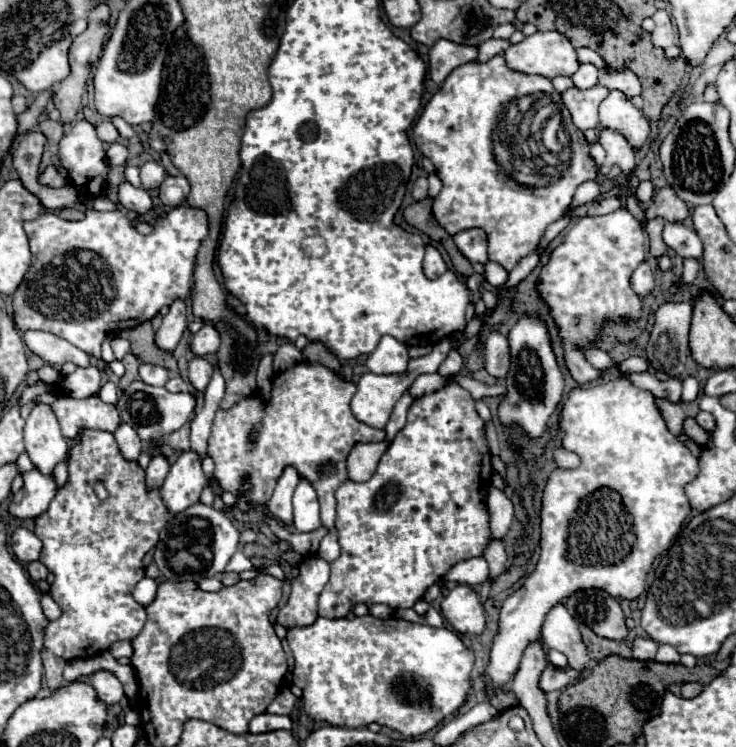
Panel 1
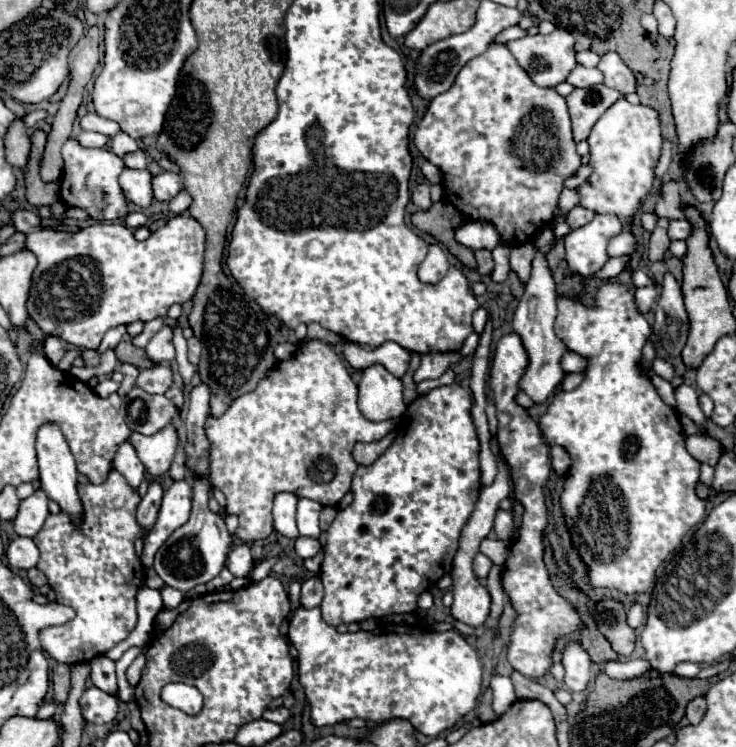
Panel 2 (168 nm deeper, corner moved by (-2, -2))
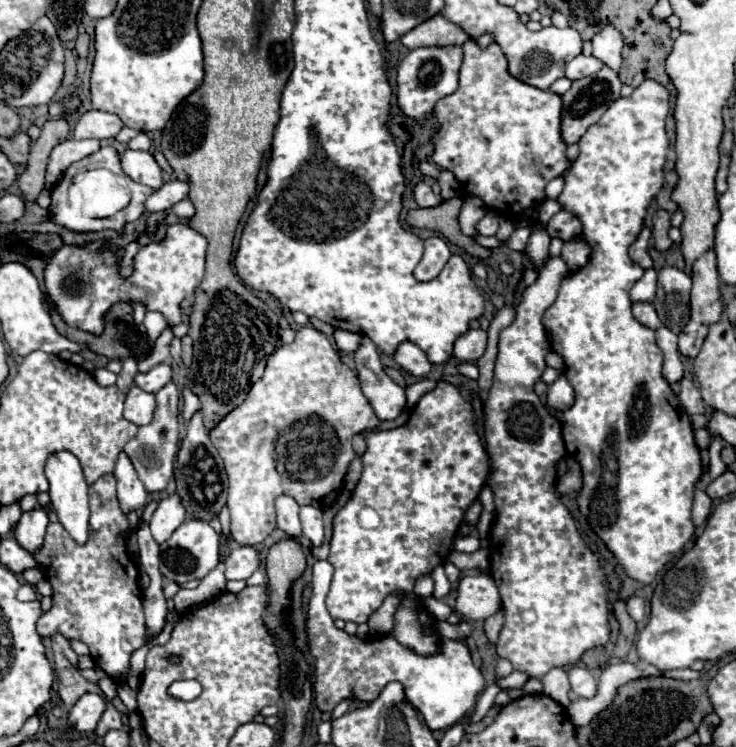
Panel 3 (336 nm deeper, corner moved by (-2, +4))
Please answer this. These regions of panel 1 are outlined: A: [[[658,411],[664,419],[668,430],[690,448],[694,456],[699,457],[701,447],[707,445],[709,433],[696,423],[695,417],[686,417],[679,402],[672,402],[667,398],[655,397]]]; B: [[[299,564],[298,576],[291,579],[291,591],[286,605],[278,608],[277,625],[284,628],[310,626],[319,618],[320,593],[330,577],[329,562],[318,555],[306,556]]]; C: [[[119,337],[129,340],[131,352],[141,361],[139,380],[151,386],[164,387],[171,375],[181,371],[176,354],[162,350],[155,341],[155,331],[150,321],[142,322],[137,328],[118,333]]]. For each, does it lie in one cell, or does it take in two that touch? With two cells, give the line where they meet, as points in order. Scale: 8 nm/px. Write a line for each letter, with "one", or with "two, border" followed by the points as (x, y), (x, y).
A: two, border (687, 417), (681, 423), (681, 431), (700, 447)
B: one
C: two, border (141, 363), (149, 362), (162, 365), (172, 373)

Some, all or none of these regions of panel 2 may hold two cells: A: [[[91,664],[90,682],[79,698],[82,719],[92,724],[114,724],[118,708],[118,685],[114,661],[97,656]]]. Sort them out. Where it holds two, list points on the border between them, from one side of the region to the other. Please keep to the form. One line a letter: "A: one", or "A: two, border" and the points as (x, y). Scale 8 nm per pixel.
A: two, border (89, 684), (95, 685), (103, 691), (116, 696)

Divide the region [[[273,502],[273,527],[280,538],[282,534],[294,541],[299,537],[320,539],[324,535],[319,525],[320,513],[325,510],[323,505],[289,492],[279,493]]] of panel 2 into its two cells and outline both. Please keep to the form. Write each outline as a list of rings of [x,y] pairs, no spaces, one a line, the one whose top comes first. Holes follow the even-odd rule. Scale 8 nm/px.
[[[282,492],[274,498],[272,507],[273,523],[275,533],[280,536],[291,538],[290,541],[299,539],[300,534],[297,528],[297,504],[299,498],[293,493]]]
[[[299,498],[296,521],[300,537],[320,539],[321,535],[324,535],[319,525],[319,516],[323,510],[325,507],[318,502],[309,498]]]

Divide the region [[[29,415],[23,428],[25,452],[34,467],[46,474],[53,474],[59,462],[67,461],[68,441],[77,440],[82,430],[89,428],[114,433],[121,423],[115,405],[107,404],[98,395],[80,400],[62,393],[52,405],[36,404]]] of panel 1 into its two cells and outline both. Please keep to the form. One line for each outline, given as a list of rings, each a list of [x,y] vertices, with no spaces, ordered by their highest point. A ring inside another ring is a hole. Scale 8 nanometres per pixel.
[[[62,393],[58,399],[53,402],[52,408],[59,421],[63,437],[65,437],[67,441],[77,440],[80,432],[86,428],[114,433],[121,423],[121,418],[115,405],[107,404],[102,401],[98,395],[89,396],[88,398],[80,400],[71,398],[67,396],[66,393]]]
[[[36,404],[25,420],[23,428],[23,441],[25,452],[29,456],[35,468],[46,474],[53,474],[55,467],[59,462],[67,461],[69,453],[69,443],[59,426],[59,421],[50,404]]]

